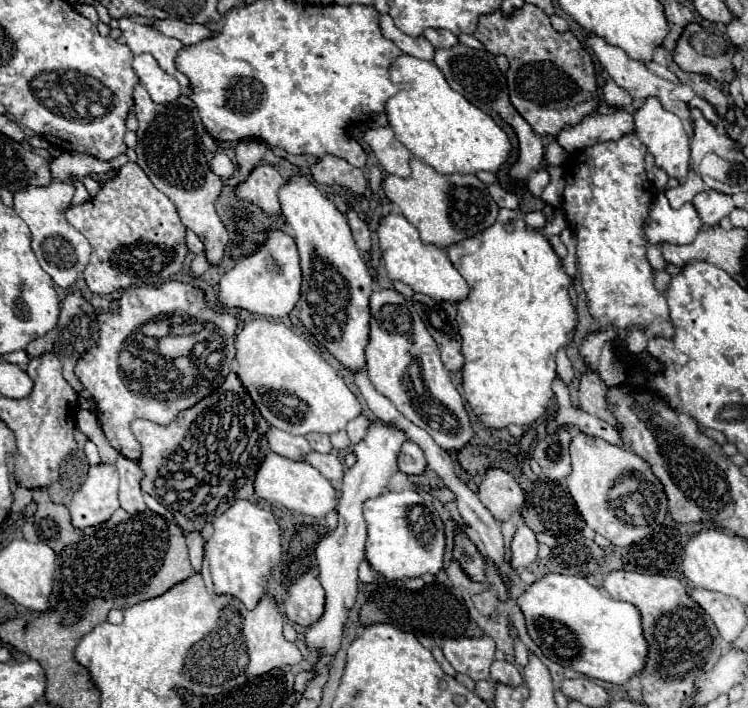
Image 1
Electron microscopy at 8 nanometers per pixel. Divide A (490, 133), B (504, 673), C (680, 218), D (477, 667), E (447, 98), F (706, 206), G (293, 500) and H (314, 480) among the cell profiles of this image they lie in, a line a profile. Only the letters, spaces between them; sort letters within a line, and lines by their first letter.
A E
B
C
D
F
G H

